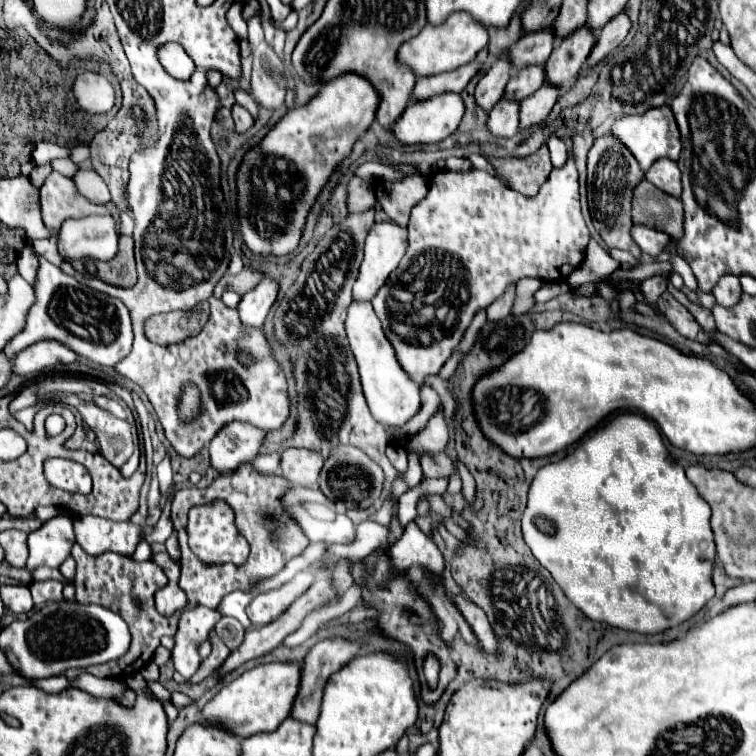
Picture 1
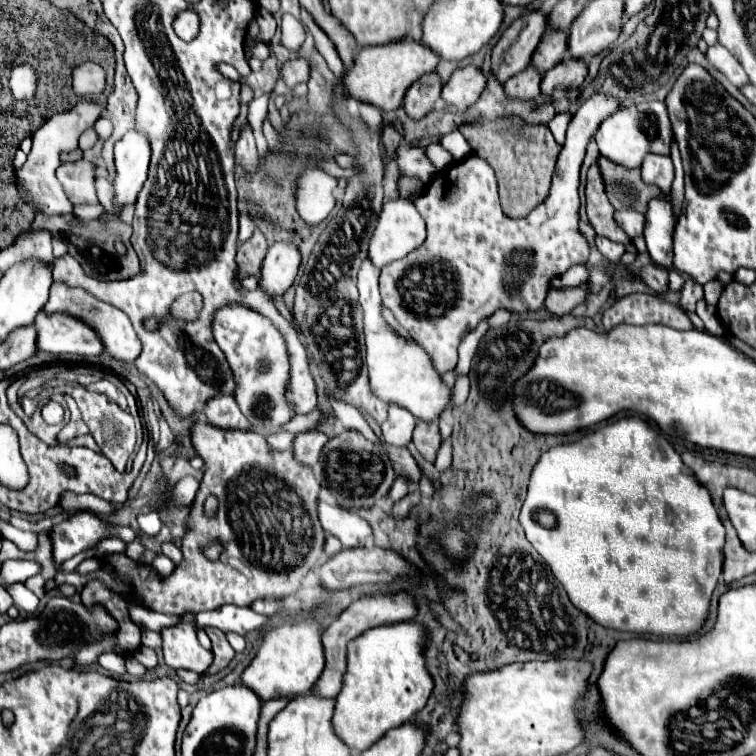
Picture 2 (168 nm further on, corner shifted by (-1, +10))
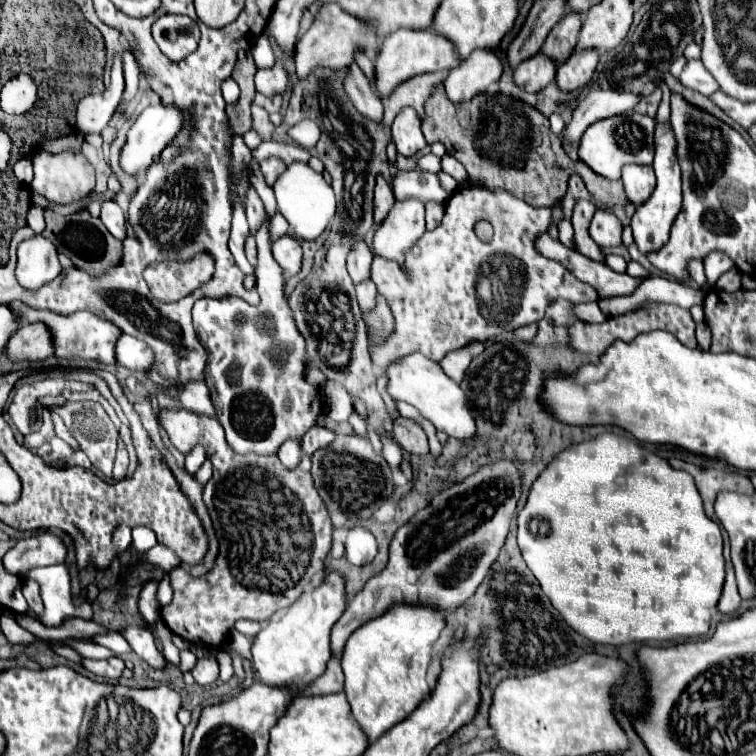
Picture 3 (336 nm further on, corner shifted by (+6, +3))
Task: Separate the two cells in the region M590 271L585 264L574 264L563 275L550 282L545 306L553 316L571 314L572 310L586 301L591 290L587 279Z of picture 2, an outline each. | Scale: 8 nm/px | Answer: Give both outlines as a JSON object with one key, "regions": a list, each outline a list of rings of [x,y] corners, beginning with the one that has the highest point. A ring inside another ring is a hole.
{"regions":[[[[574,264],[565,271],[563,275],[555,277],[549,286],[553,289],[562,289],[564,287],[575,287],[582,283],[587,283],[590,277],[590,271],[585,264]]],[[[582,283],[575,287],[562,289],[549,288],[545,299],[545,306],[553,316],[571,314],[572,310],[586,301],[591,288],[589,284]]]]}

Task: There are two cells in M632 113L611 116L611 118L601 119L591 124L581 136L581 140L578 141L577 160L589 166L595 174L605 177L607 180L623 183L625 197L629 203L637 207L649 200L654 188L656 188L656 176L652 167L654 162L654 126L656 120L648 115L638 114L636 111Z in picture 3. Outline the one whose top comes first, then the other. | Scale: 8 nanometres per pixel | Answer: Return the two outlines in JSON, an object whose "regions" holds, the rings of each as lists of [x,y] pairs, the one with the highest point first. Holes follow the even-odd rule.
{"regions":[[[[636,111],[632,113],[611,116],[591,124],[578,141],[577,160],[589,166],[595,174],[611,181],[620,181],[625,165],[652,165],[656,120]]],[[[629,164],[621,170],[625,197],[635,207],[649,200],[656,188],[656,176],[652,165]]]]}

